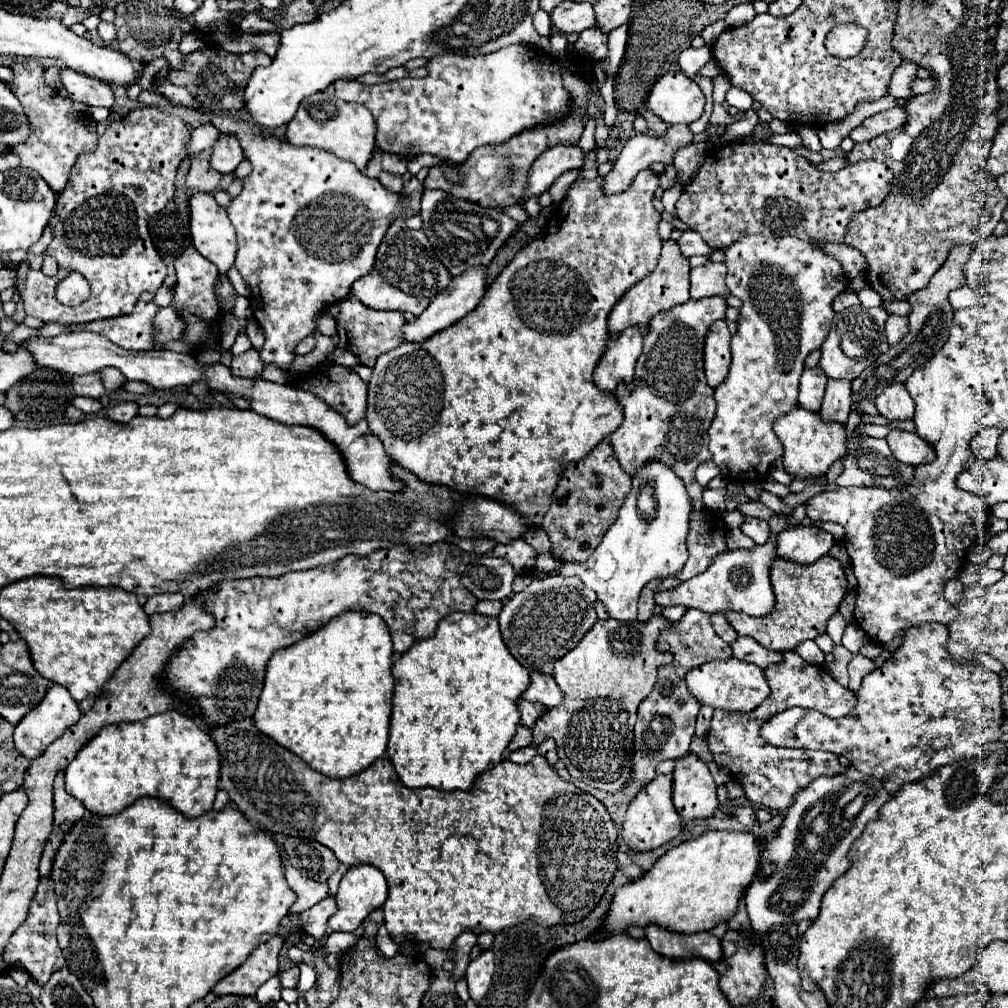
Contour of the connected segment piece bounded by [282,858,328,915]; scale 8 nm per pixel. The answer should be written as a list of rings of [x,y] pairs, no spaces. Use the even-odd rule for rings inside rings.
[[[282,858],[284,864],[284,876],[286,882],[290,886],[292,892],[296,892],[297,900],[291,906],[289,914],[298,915],[301,912],[314,906],[316,902],[322,902],[328,896],[328,886],[314,882],[310,878],[304,878],[294,866],[290,866],[290,862],[286,858]]]

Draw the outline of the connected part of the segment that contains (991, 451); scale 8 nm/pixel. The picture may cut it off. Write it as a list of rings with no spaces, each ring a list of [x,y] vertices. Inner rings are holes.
[[[984,428],[974,440],[972,440],[972,452],[978,460],[988,460],[992,456],[996,456],[996,444],[1000,438],[1000,430],[998,428]]]

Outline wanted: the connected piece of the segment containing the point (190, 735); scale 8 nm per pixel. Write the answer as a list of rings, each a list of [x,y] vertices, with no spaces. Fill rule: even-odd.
[[[178,710],[156,714],[144,722],[102,728],[66,768],[68,794],[100,816],[118,814],[134,800],[150,796],[176,808],[186,818],[198,818],[212,810],[218,780],[220,754],[212,736],[194,718]]]

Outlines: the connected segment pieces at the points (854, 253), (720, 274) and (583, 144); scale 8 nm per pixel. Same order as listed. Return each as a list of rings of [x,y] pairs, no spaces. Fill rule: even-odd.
[[[828,242],[828,244],[820,246],[820,250],[824,250],[830,256],[834,256],[842,264],[844,272],[850,278],[856,278],[856,276],[860,276],[860,274],[866,272],[866,264],[868,264],[866,258],[856,248],[852,248],[848,244],[830,244]]]
[[[706,262],[704,266],[690,270],[690,298],[708,298],[708,296],[724,296],[732,308],[740,308],[740,300],[728,294],[726,288],[726,264]]]
[[[588,120],[586,122],[586,128],[584,128],[584,132],[582,132],[582,136],[580,136],[580,142],[578,142],[578,146],[584,150],[584,160],[586,160],[586,156],[596,148],[596,142],[594,142],[594,120]]]

